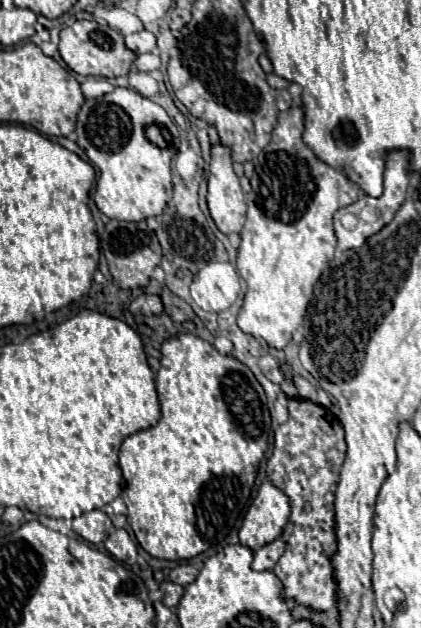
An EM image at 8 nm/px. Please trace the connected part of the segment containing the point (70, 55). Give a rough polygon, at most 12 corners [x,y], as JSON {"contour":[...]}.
{"contour":[[96,21],[62,29],[60,55],[74,73],[128,75],[136,53]]}

